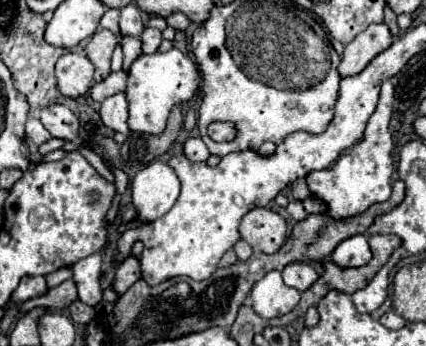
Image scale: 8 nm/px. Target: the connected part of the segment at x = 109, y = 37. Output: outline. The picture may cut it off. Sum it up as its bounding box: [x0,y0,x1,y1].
[85,29,119,81]

